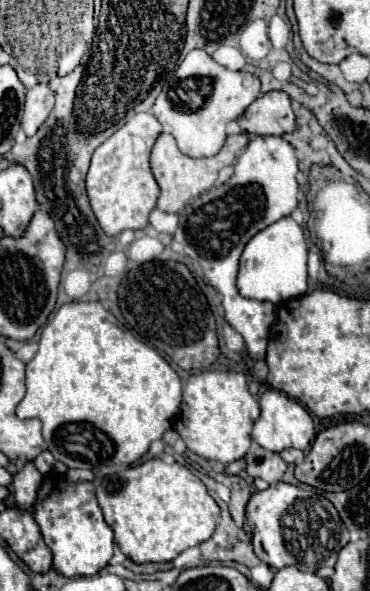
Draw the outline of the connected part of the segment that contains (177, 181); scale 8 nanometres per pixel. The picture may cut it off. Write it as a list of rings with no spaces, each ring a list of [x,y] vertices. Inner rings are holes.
[[[160,134],[160,138],[156,140],[154,148],[152,148],[152,158],[150,158],[150,166],[154,172],[154,178],[160,186],[160,198],[158,198],[158,208],[162,212],[180,212],[186,202],[190,198],[200,196],[204,190],[208,190],[210,186],[214,186],[220,168],[224,166],[232,166],[238,158],[238,154],[242,152],[242,148],[248,144],[248,136],[246,134],[238,134],[238,136],[228,136],[224,148],[212,156],[212,158],[190,158],[186,154],[182,154],[176,146],[174,136],[170,134]]]

